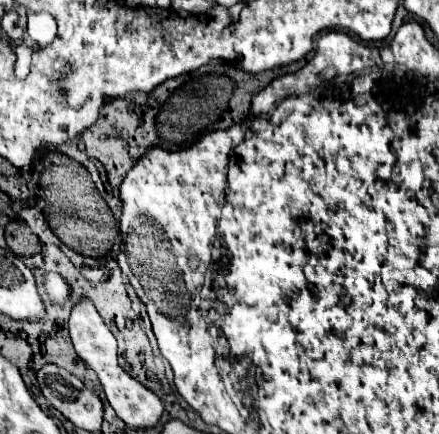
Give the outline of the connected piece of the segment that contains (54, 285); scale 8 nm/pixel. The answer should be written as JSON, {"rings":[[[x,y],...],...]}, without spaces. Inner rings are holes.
{"rings":[[[45,272],[43,274],[43,286],[45,286],[45,292],[55,306],[63,306],[71,296],[71,286],[57,272]]]}

